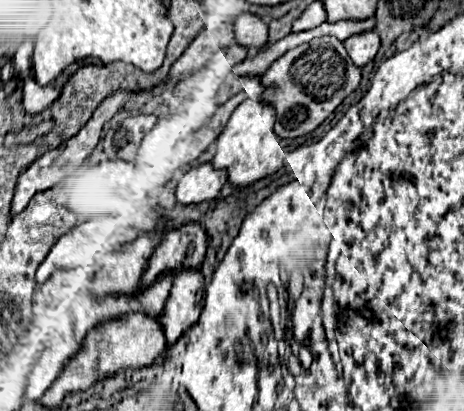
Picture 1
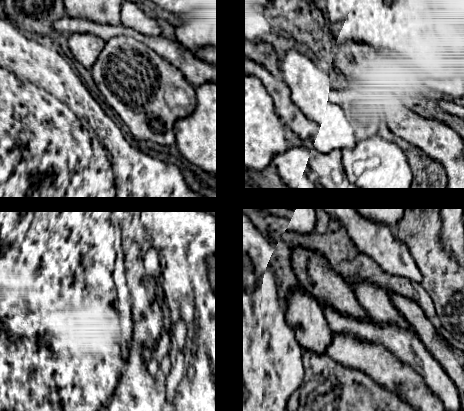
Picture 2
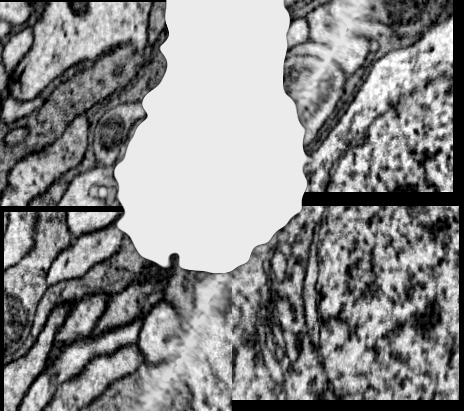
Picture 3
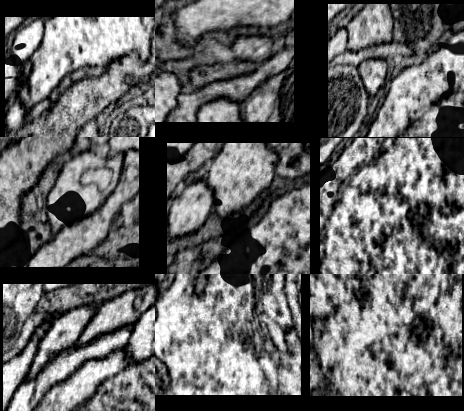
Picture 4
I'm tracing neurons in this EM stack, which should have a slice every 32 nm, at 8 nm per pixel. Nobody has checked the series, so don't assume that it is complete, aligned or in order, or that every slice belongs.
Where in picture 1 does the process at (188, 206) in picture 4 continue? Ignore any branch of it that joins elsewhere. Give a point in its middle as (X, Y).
(203, 183)

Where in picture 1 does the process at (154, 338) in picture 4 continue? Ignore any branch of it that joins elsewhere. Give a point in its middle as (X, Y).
(188, 300)

